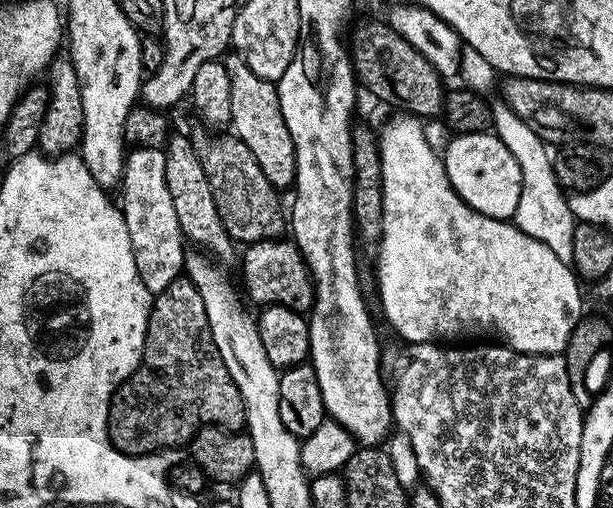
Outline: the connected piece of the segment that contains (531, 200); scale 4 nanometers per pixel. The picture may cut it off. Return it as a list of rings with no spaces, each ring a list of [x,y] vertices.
[[[494,99],[490,101],[490,110],[494,120],[493,132],[512,151],[516,163],[520,163],[520,203],[516,203],[516,211],[512,218],[524,235],[532,235],[532,239],[540,239],[544,247],[552,247],[552,251],[567,263],[572,262],[572,231],[576,224],[574,212],[570,210],[570,202],[563,186],[558,183],[554,173],[554,162],[547,142],[542,141],[507,101]]]

